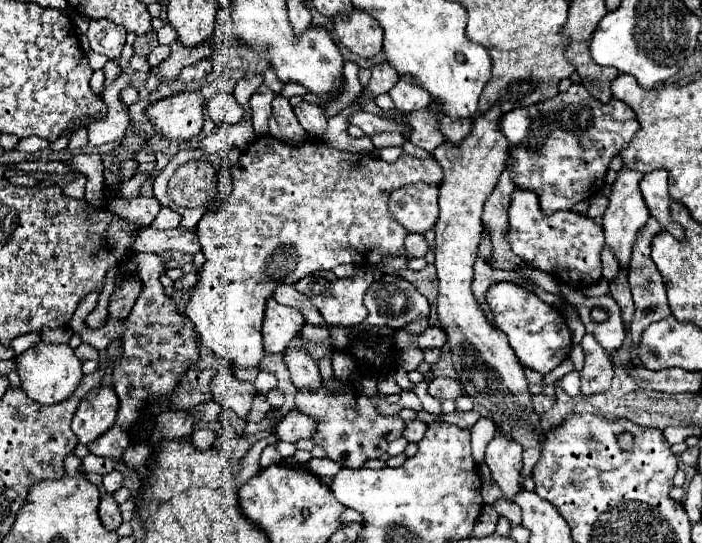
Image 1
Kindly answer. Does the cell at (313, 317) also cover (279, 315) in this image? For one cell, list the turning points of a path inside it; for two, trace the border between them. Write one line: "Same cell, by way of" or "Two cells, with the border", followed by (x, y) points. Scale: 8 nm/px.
Two cells, with the border (271, 296), (279, 304), (293, 307), (294, 309), (297, 309), (299, 312), (301, 312), (301, 314), (303, 314), (303, 316), (305, 317), (305, 323)

